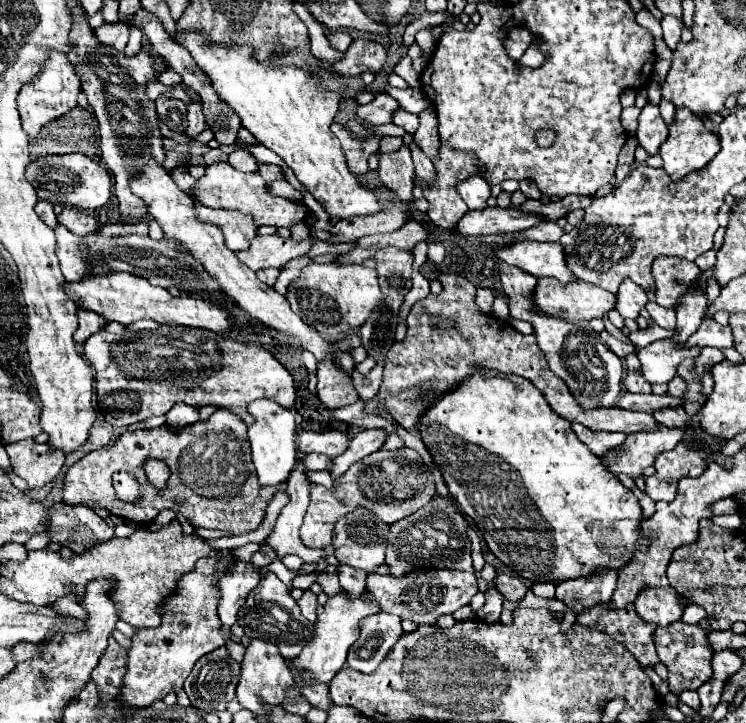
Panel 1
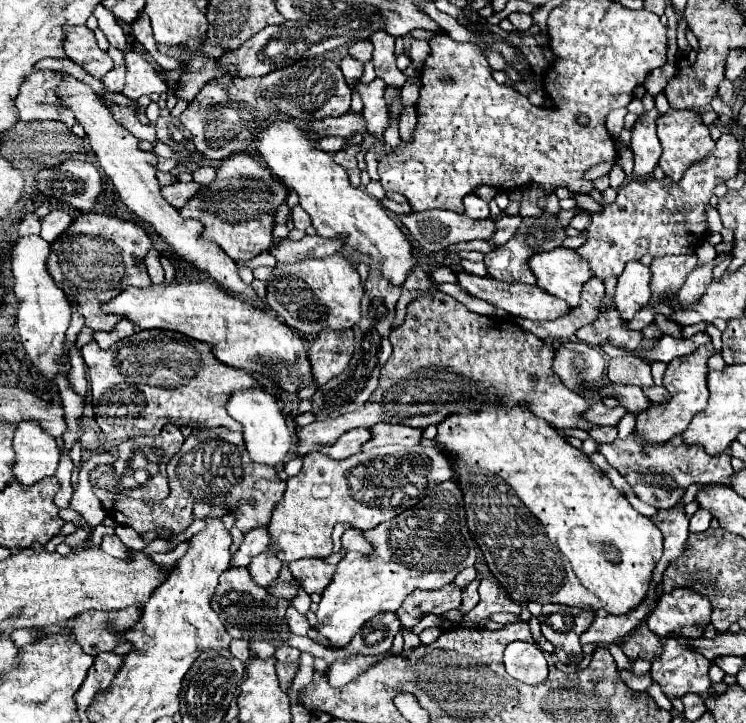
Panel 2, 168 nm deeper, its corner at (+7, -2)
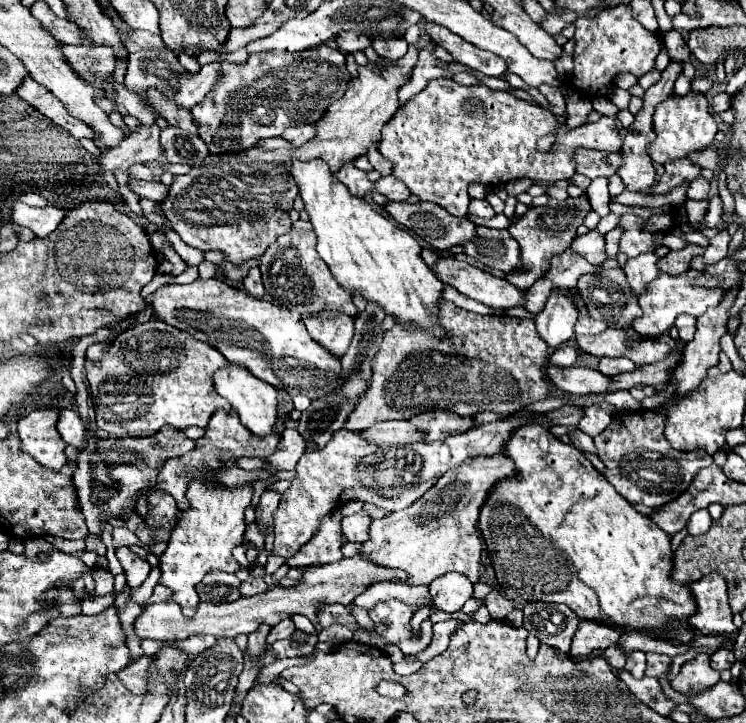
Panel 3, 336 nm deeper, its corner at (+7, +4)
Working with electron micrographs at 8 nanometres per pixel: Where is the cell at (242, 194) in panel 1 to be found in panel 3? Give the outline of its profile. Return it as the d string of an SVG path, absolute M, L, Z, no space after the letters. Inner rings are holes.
M129 178L127 186L141 198L149 198L155 202L163 202L165 194L167 194L167 186L163 186L161 182L145 182L145 180L133 180Z

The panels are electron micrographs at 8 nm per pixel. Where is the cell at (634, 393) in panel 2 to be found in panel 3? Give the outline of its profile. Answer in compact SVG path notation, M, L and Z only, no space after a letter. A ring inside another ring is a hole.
M547 366L545 376L549 382L563 390L565 394L591 394L591 392L605 392L611 386L611 378L603 376L599 370L591 368L559 368L559 366Z

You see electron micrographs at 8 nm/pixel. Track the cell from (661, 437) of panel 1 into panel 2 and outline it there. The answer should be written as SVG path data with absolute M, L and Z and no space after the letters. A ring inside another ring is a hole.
M703 344L693 354L681 356L681 358L669 362L669 366L665 370L663 386L671 392L671 400L667 404L663 404L663 406L657 404L651 410L641 412L637 416L635 436L641 440L643 446L647 446L647 444L663 444L669 438L673 438L677 434L683 434L685 428L689 426L693 414L701 412L707 406L707 400L709 400L709 390L707 390L707 360L713 354L715 354L713 344Z

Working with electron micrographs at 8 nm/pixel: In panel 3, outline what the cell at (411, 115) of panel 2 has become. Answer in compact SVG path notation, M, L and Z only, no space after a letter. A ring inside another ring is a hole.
M429 40L429 44L419 52L419 62L413 70L413 76L411 76L411 82L407 82L401 90L399 90L399 102L405 104L407 100L411 100L417 92L421 92L429 80L433 78L451 78L453 72L451 70L445 70L445 68L439 68L439 62L437 58L433 56L433 48L437 46L437 42Z

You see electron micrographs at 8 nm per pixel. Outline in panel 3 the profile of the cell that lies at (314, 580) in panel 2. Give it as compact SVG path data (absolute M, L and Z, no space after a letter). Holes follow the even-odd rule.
M333 510L333 514L325 514L325 518L321 518L317 534L311 538L311 542L301 546L301 550L293 558L287 560L287 566L305 568L315 562L339 562L343 558L343 538L345 534L341 530L341 510Z

